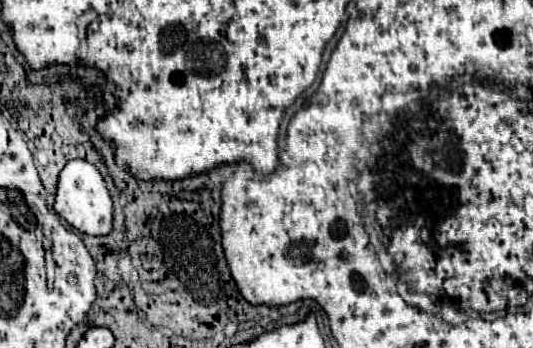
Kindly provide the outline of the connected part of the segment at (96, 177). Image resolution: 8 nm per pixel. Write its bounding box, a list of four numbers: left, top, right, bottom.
[53,159,113,235]

